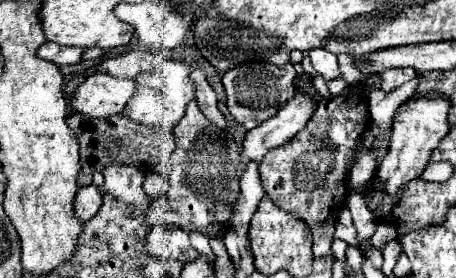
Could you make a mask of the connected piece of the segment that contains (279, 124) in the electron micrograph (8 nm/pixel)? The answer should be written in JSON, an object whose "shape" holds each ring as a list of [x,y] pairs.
{"shape":[[[298,92],[284,108],[278,110],[274,118],[248,130],[242,140],[238,172],[242,174],[248,162],[260,164],[260,160],[268,150],[286,144],[298,130],[304,128],[312,112],[314,112],[314,98]]]}

